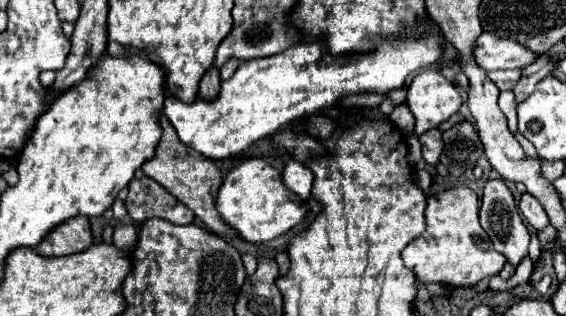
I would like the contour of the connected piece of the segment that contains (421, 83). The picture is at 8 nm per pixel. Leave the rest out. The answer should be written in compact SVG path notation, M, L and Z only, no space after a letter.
M425 69L411 81L407 103L415 115L415 133L421 135L457 113L463 99L457 87L437 69Z

